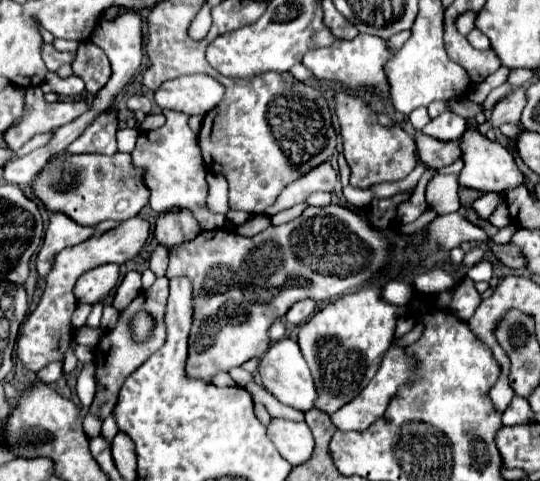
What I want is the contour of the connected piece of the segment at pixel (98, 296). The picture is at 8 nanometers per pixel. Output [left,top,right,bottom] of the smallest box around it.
[74,265,120,303]

